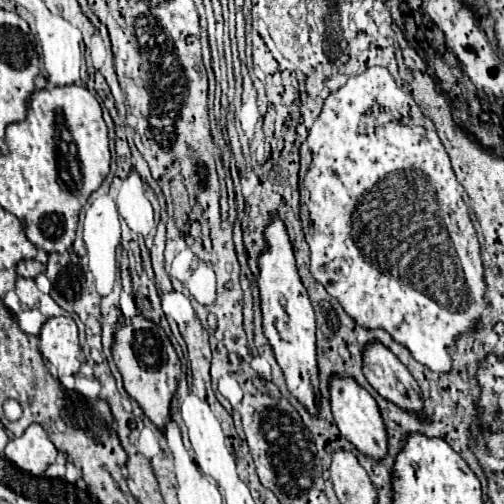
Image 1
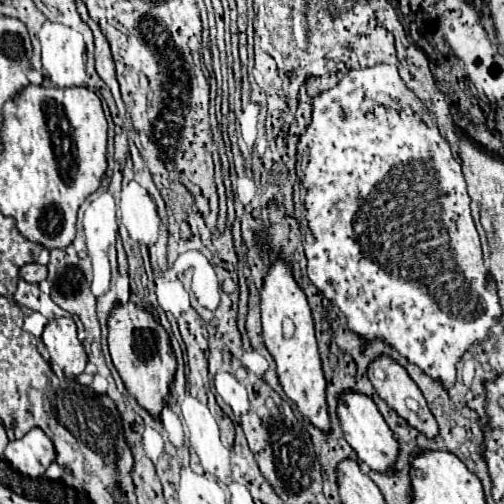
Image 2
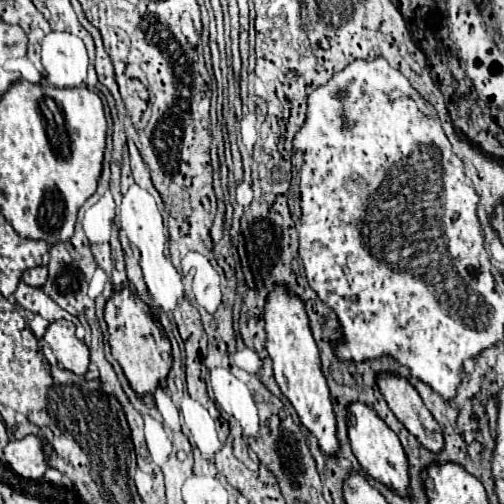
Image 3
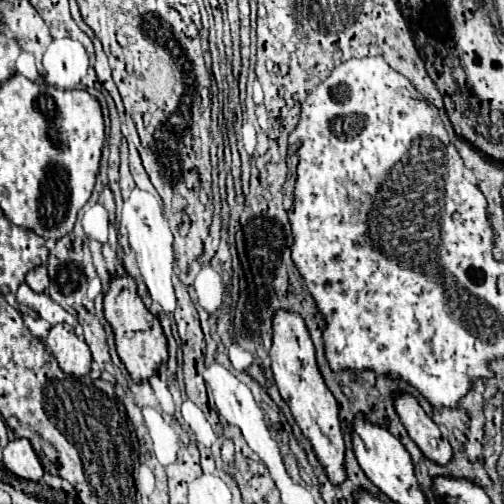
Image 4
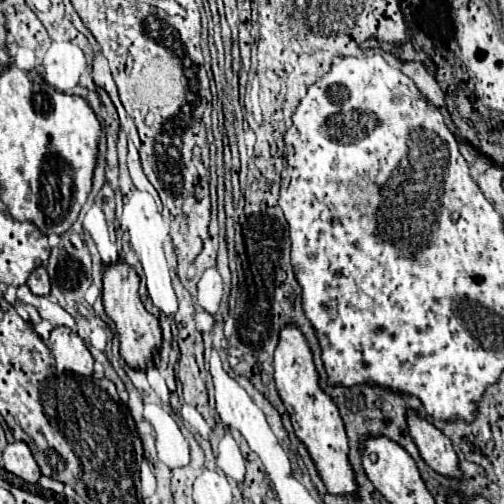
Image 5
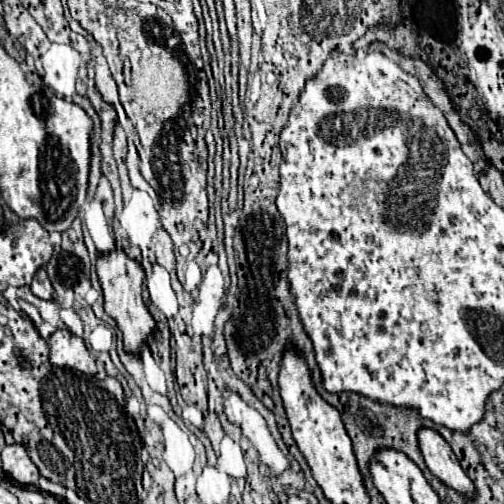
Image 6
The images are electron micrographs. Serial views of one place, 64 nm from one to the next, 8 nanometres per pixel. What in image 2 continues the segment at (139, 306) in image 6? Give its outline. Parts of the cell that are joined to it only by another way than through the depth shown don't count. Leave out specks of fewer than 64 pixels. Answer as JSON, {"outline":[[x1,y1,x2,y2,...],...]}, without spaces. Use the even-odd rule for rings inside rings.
{"outline":[[128,302,126,306,116,306,112,310,108,318,108,328,112,362,122,376,126,390,152,418,160,418,176,374,176,356,166,330,152,318,152,314,138,308,134,302]]}

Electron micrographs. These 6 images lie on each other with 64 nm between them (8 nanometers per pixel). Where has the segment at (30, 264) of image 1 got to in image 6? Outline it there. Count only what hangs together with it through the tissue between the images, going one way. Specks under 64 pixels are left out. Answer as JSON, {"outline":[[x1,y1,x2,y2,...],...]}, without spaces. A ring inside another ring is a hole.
{"outline":[[40,268,40,272,36,272,30,288,32,288,32,294,34,294,34,296,38,296,38,298,42,298,42,300,52,300,54,290,52,290,52,284,50,284,48,274,46,274,44,268]]}

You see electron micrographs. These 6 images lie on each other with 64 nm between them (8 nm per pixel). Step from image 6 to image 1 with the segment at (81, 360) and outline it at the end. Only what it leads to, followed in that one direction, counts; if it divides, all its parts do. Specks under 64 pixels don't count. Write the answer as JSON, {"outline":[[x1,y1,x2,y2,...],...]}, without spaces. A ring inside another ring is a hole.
{"outline":[[70,316,48,318,40,328,40,352,58,374,76,374,80,370,78,328]]}

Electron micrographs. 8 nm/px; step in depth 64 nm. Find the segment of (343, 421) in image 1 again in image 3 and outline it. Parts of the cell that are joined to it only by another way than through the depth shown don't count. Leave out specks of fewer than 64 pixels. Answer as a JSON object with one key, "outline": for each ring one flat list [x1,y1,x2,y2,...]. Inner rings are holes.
{"outline":[[352,402,348,406,348,416,346,416,346,424,348,424,348,438,352,444,352,452,358,458,360,466,378,482,394,488,398,494,406,494,410,480,408,480,408,460,404,454,404,448,396,436,396,432,392,432,388,428,388,424,384,424,384,420,380,420,380,416,376,416,374,408,364,404,364,402]]}

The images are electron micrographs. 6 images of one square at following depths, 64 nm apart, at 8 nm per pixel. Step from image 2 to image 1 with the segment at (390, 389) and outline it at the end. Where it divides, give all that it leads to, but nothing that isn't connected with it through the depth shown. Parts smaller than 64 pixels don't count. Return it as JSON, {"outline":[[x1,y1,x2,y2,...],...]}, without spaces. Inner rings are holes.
{"outline":[[380,342,368,344,362,356,362,372,370,386,396,406,422,416,422,392,408,368]]}

